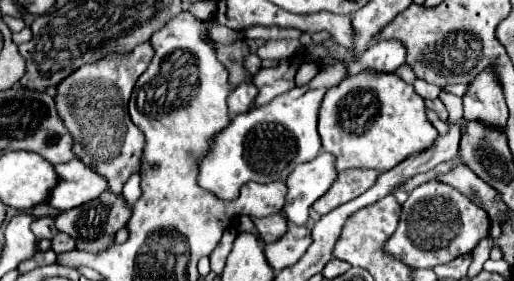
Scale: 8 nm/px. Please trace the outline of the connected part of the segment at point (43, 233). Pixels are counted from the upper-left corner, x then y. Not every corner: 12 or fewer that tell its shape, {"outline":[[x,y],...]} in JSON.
{"outline":[[51,217],[36,219],[31,230],[37,237],[51,240],[57,233]]}

